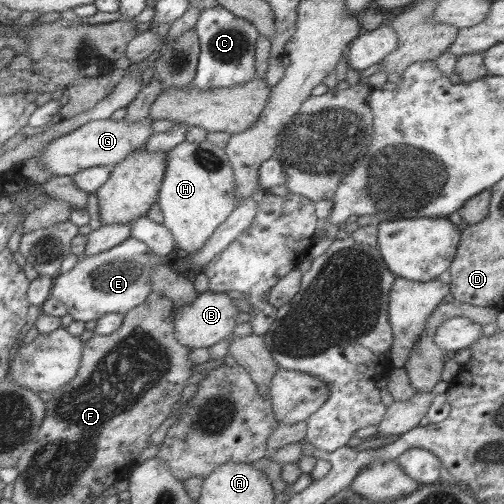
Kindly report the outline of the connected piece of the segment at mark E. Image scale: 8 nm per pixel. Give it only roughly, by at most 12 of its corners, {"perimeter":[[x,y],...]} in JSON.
{"perimeter":[[129,237],[79,257],[50,296],[73,321],[125,314],[163,263]]}

